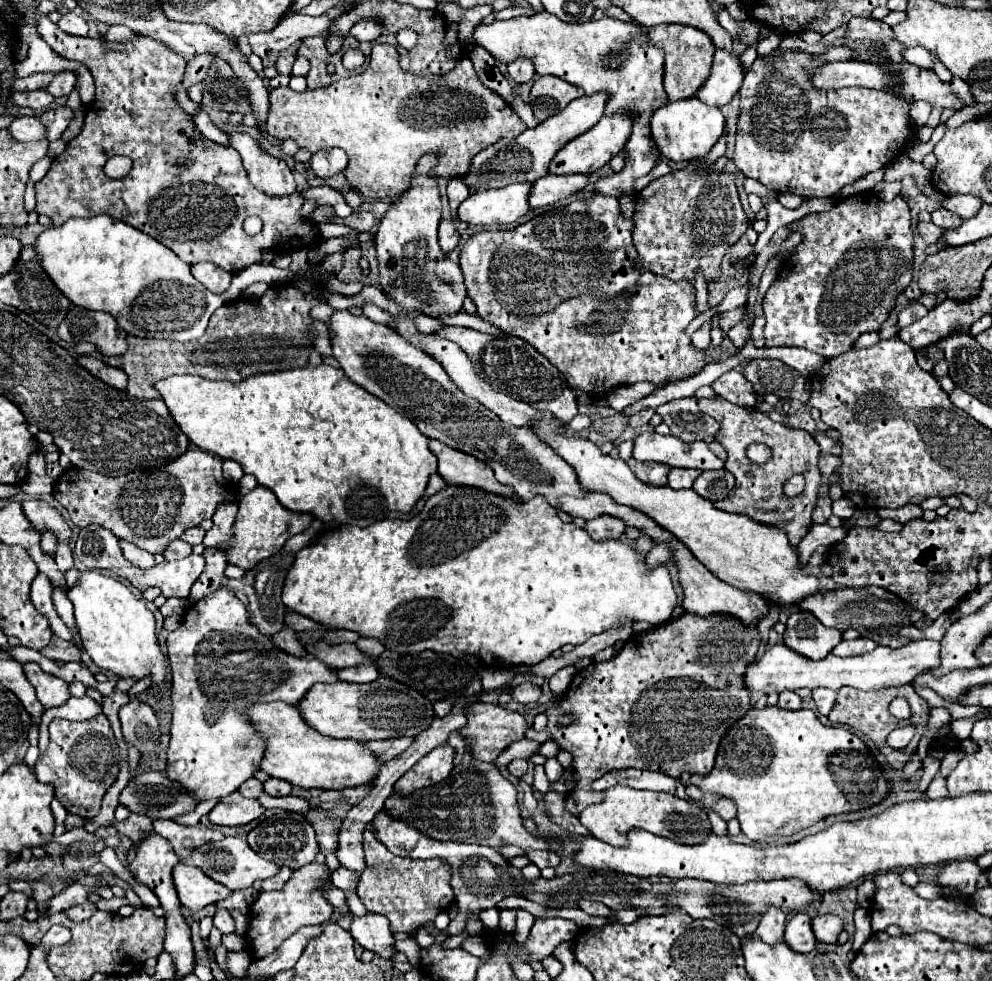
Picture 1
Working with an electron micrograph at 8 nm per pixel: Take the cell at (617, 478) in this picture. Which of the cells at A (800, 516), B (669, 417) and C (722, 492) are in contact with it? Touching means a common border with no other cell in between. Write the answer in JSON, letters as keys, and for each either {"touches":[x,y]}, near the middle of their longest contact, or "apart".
{"A":{"touches":[758,523]},"B":"apart","C":{"touches":[702,497]}}

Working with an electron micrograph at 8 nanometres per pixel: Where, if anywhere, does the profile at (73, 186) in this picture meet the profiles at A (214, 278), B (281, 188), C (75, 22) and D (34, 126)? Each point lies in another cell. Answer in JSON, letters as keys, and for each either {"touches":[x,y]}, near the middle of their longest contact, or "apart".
{"A":{"touches":[214,263]},"B":{"touches":[249,179]},"C":{"touches":[69,33]},"D":"apart"}

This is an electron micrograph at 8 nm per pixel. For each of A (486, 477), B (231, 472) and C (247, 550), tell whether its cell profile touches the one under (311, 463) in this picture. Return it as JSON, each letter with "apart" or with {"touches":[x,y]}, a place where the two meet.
{"A":{"touches":[434,455]},"B":{"touches":[237,462]},"C":{"touches":[282,504]}}

